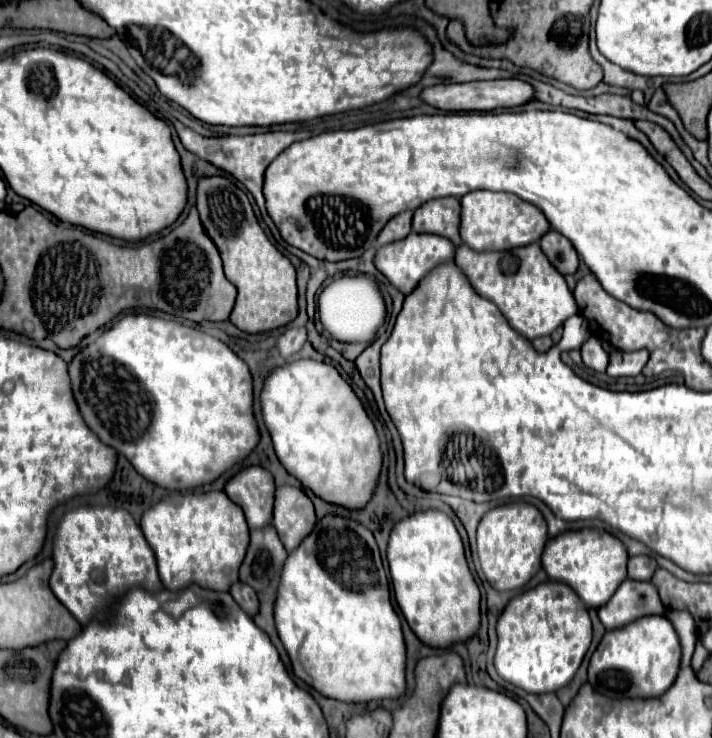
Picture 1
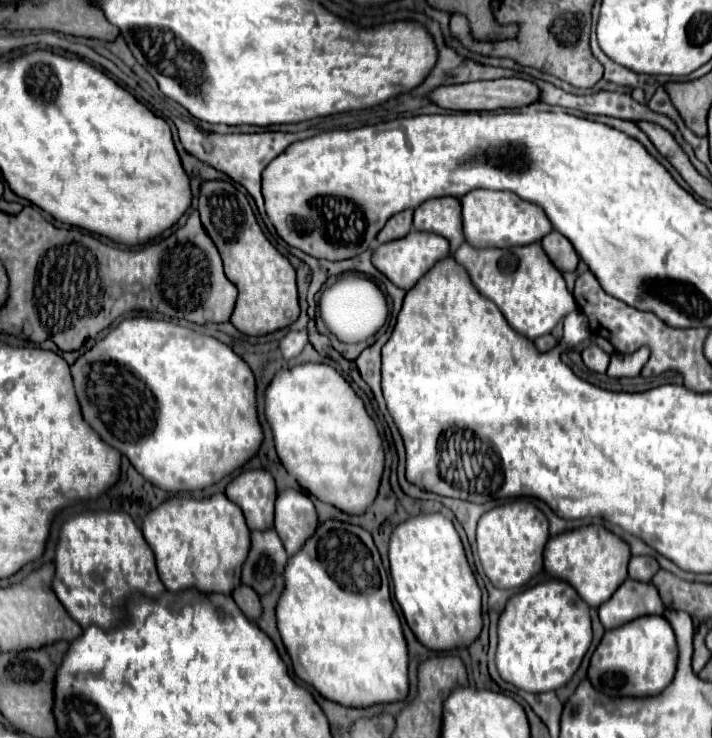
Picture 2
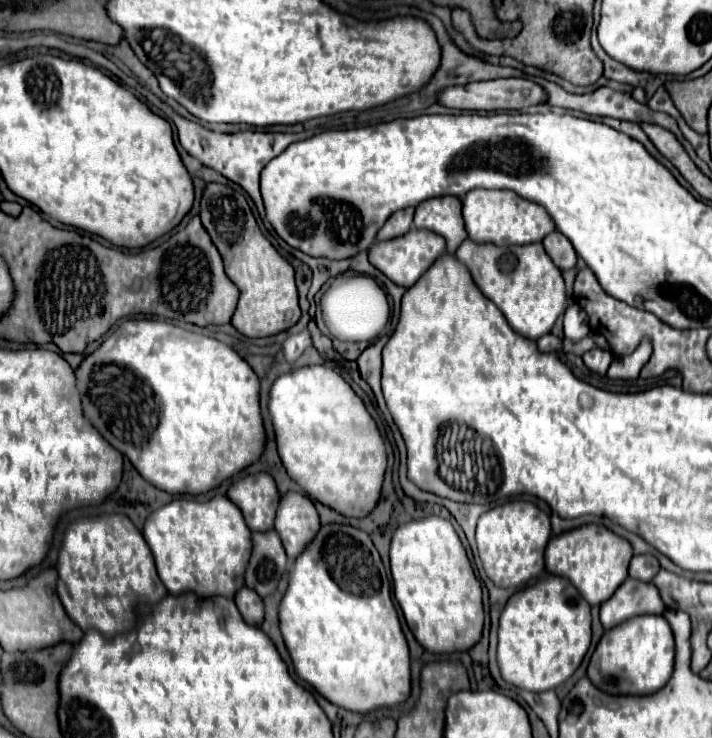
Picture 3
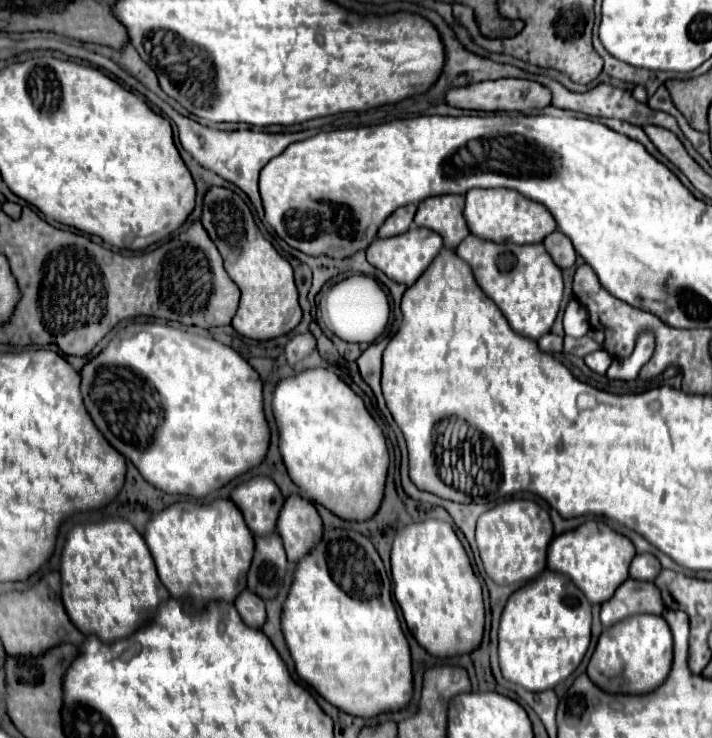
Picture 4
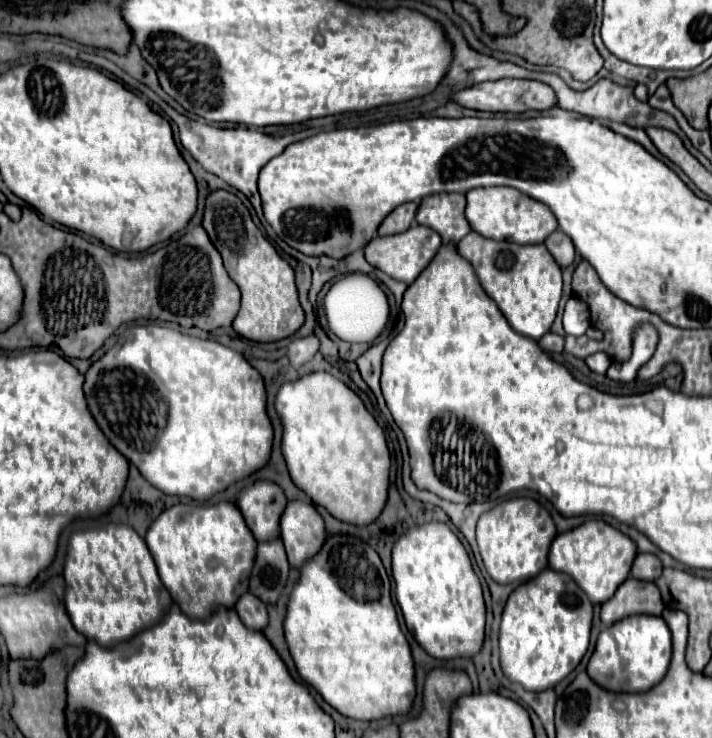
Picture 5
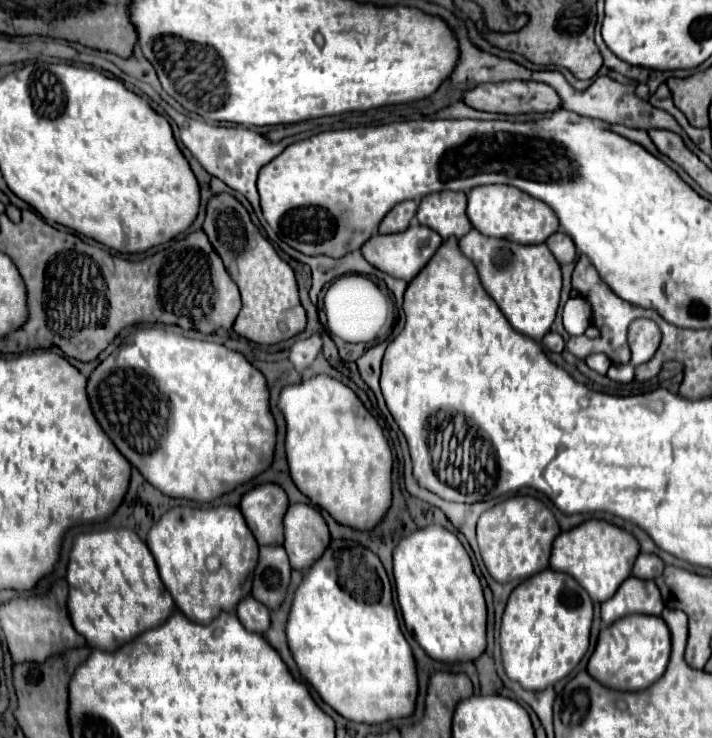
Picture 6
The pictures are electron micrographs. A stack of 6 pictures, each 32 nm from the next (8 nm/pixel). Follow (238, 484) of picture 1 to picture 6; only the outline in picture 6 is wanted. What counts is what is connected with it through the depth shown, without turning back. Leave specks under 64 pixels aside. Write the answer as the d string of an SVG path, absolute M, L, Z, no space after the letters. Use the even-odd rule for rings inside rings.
M258 484L240 500L240 512L258 544L282 544L280 516L288 508L286 492L276 484Z

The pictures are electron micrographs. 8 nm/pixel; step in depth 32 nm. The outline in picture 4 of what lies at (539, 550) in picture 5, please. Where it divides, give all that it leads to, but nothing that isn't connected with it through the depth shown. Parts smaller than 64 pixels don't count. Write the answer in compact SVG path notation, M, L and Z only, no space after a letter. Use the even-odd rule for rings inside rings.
M508 500L480 516L476 526L476 542L486 574L498 586L524 584L540 576L546 568L546 548L552 538L552 522L546 510L532 500Z

